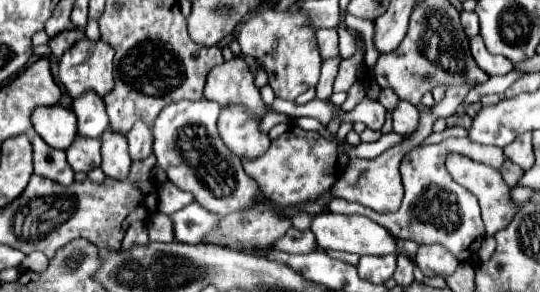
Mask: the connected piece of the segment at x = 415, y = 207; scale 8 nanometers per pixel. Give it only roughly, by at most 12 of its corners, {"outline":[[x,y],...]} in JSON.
{"outline":[[449,137],[403,157],[397,213],[333,199],[397,239],[469,261],[485,239],[477,197],[445,167],[451,153],[501,169],[501,147]]}

